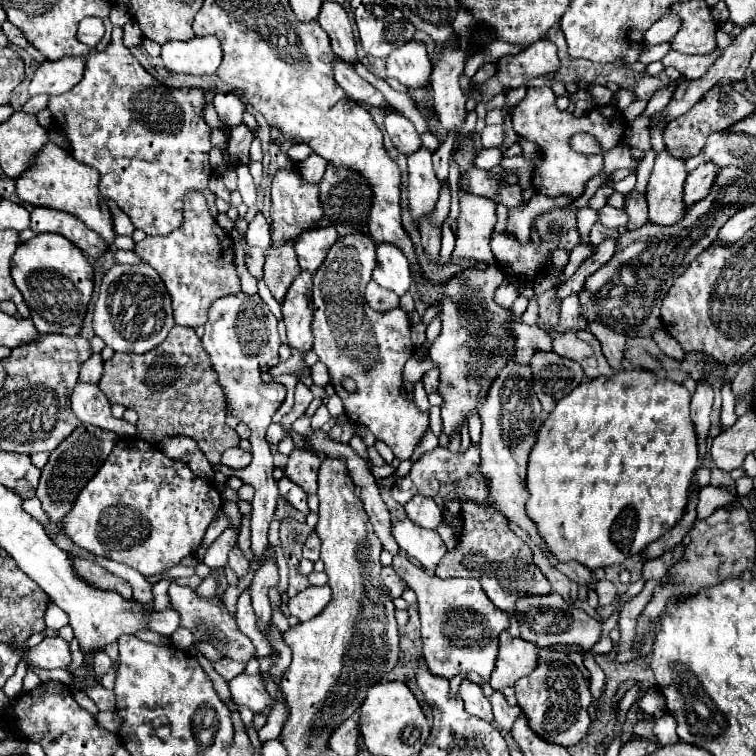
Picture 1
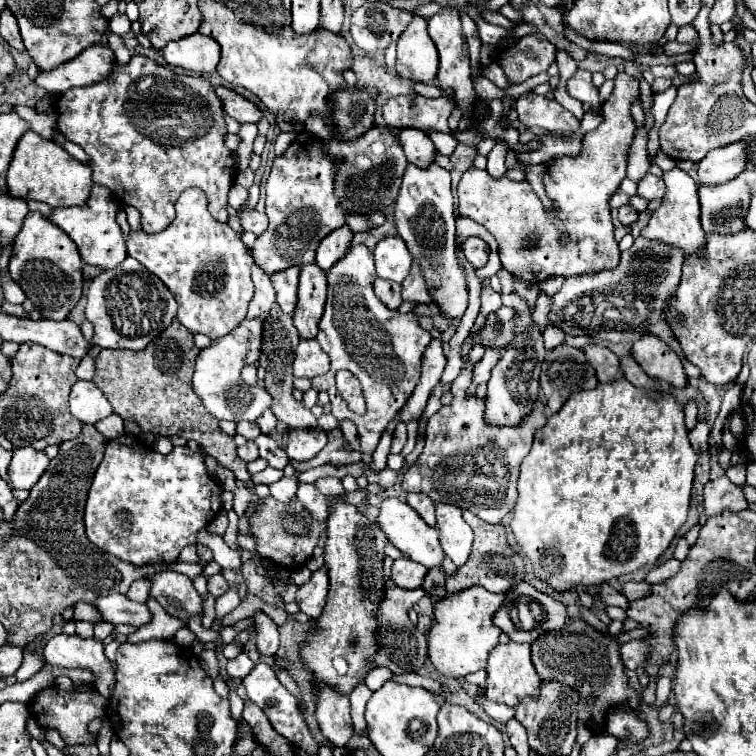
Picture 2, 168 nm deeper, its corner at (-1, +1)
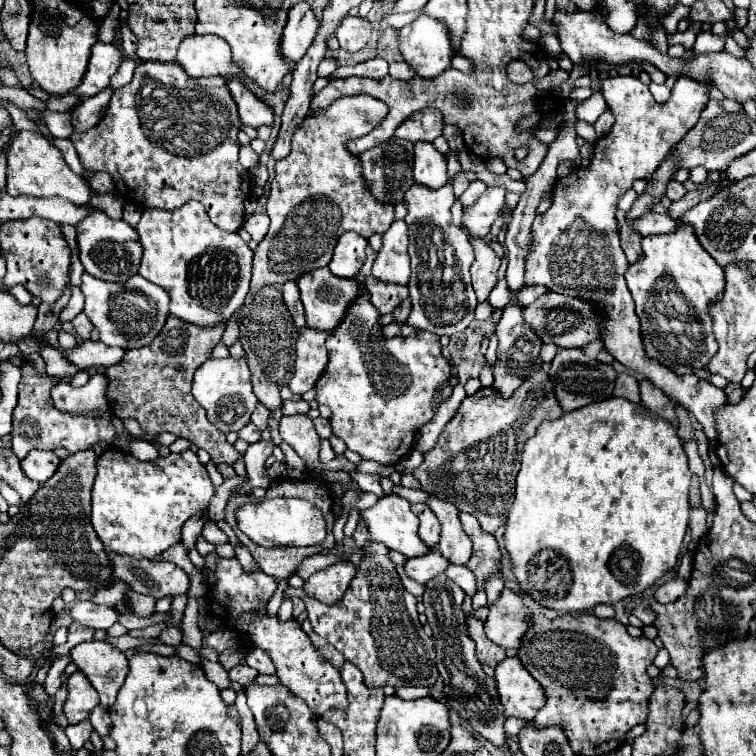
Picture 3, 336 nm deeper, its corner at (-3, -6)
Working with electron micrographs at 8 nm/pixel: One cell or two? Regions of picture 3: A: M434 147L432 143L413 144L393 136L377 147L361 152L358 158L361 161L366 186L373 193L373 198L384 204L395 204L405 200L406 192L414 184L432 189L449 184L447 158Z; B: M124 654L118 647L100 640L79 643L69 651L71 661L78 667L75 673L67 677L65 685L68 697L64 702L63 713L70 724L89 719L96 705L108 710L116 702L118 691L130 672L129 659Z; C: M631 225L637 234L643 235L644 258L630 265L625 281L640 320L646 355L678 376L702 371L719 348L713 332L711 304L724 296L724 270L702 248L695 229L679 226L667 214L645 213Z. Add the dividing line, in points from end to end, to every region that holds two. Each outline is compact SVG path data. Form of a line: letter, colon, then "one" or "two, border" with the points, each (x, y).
A: two, border (414, 144), (411, 165), (415, 183)
B: two, border (78, 669), (95, 690), (99, 704)
C: two, border (678, 225), (674, 231), (667, 234), (647, 234), (643, 237)

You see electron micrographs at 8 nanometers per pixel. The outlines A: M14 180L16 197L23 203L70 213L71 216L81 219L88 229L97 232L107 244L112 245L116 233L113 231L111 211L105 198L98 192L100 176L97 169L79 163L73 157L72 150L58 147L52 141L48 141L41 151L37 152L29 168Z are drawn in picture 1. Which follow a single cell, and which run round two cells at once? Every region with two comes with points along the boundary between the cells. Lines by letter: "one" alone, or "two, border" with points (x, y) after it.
A: one

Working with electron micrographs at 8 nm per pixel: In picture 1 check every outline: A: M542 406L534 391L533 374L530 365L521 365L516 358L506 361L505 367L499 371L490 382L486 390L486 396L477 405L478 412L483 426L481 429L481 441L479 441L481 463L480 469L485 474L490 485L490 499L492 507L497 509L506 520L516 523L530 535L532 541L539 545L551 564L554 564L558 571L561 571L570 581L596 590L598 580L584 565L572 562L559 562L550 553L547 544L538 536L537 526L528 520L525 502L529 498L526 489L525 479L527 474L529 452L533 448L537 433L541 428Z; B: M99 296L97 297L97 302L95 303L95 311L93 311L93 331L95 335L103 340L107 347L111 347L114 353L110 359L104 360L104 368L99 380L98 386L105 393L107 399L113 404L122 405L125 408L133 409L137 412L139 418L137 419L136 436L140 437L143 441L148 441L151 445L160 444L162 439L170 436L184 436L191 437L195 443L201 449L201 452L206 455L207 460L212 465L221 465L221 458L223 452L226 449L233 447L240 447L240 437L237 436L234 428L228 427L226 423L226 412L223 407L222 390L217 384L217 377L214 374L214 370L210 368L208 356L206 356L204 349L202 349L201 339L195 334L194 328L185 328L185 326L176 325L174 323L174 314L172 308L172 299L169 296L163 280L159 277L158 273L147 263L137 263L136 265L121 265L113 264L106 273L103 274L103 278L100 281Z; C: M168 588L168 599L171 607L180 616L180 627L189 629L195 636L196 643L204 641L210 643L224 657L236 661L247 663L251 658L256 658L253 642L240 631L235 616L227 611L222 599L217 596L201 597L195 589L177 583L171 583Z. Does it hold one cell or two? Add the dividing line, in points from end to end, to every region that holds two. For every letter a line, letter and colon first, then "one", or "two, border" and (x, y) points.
A: one
B: two, border (175, 325), (168, 331), (163, 340), (146, 352), (114, 352)
C: one

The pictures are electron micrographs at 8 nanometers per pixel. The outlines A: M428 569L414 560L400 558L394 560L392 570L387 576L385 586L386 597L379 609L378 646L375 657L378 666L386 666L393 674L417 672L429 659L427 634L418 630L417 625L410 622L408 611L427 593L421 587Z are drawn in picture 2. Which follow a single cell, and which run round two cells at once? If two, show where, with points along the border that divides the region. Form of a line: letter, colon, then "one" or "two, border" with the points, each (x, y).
A: two, border (387, 579), (403, 589), (421, 587)

